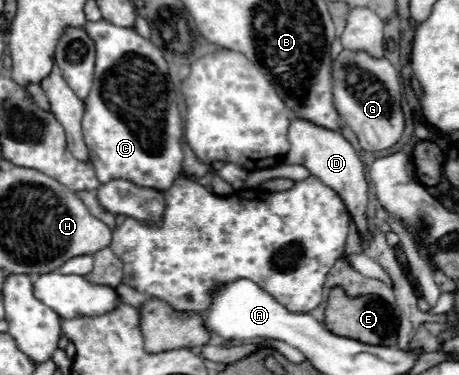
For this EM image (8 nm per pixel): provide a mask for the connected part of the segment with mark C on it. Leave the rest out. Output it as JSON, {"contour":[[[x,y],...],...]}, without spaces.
{"contour":[[[104,19],[88,21],[84,31],[92,35],[96,43],[96,71],[94,83],[86,103],[86,115],[82,121],[84,141],[90,151],[90,163],[94,165],[100,183],[112,179],[126,179],[140,187],[152,187],[168,191],[182,169],[182,119],[176,105],[176,91],[168,75],[168,63],[160,47],[140,37],[134,29],[116,27]]]}

